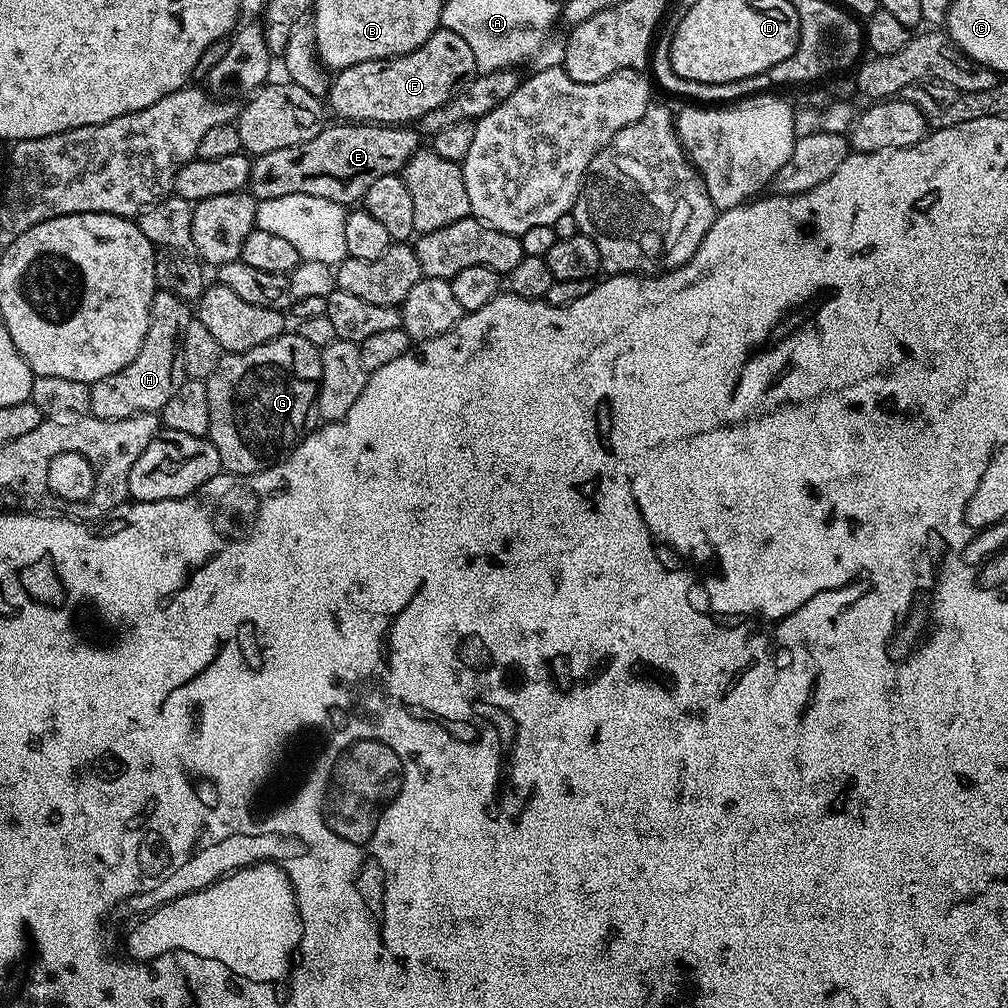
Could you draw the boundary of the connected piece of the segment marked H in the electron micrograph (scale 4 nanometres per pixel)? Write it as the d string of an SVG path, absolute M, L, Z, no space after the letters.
M157 290L152 299L152 313L142 342L142 350L118 374L110 374L90 386L90 413L99 420L121 420L136 416L140 412L159 413L170 402L178 383L178 357L180 340L186 326L194 318L189 301L178 294Z

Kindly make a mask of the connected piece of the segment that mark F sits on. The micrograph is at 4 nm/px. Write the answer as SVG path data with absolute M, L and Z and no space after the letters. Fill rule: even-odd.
M441 26L410 54L339 69L328 85L326 104L340 122L404 126L454 98L476 75L474 53L468 43Z

